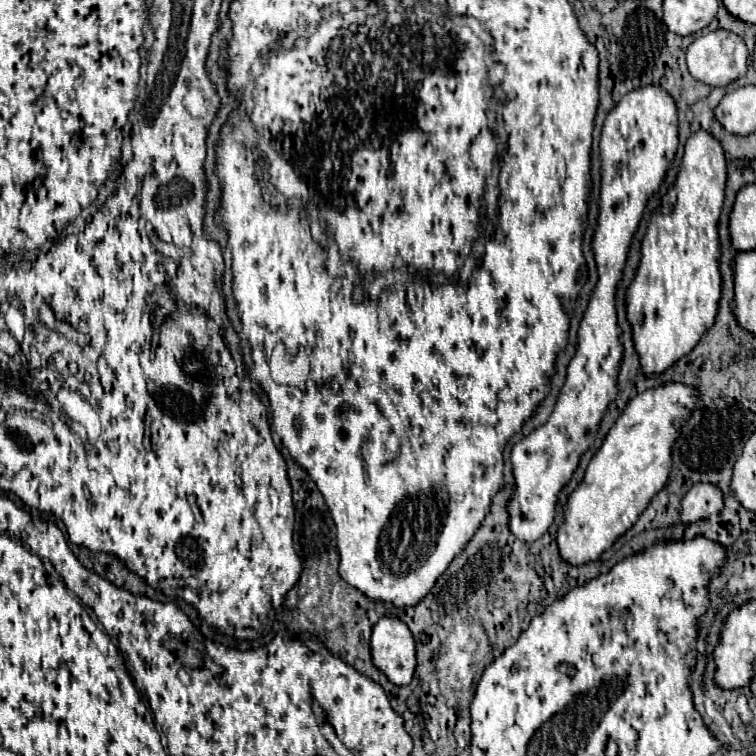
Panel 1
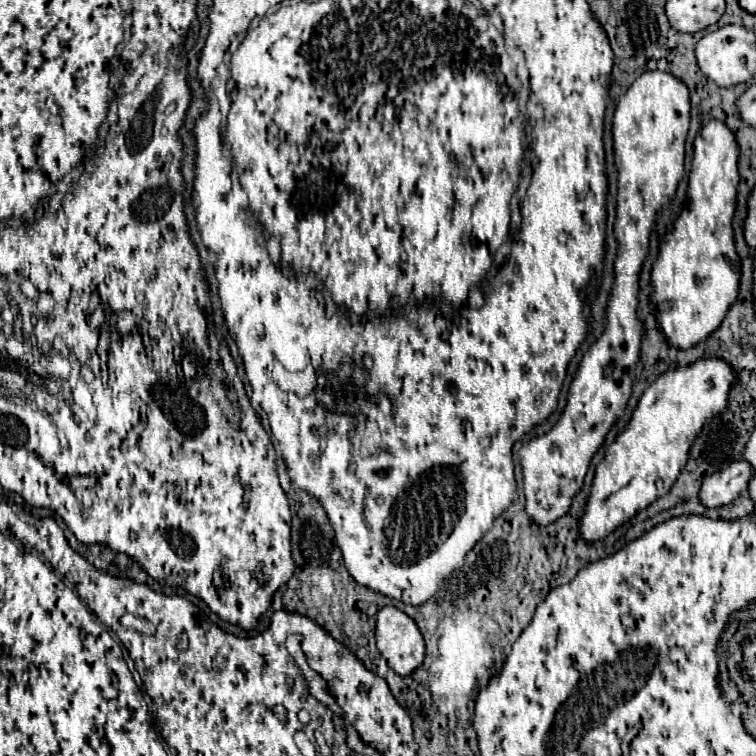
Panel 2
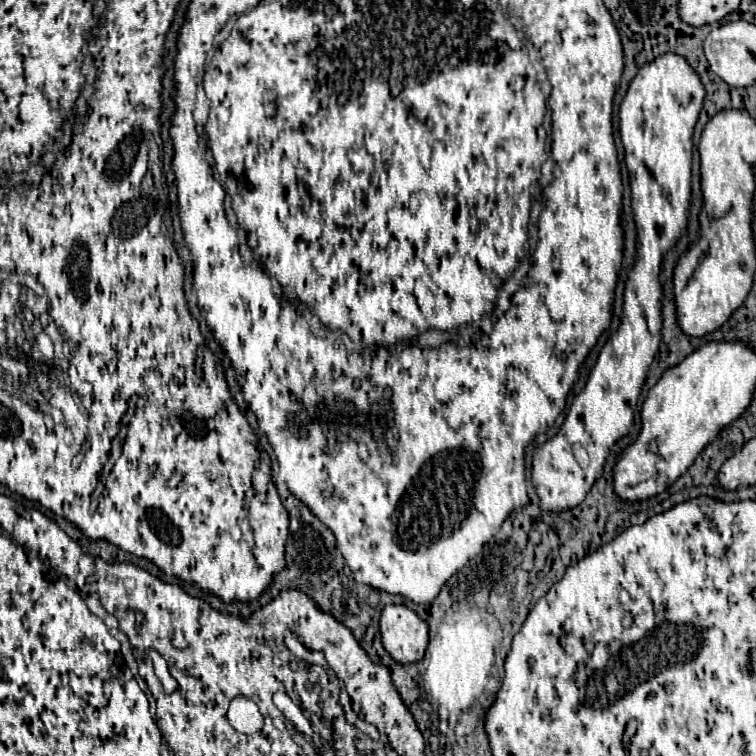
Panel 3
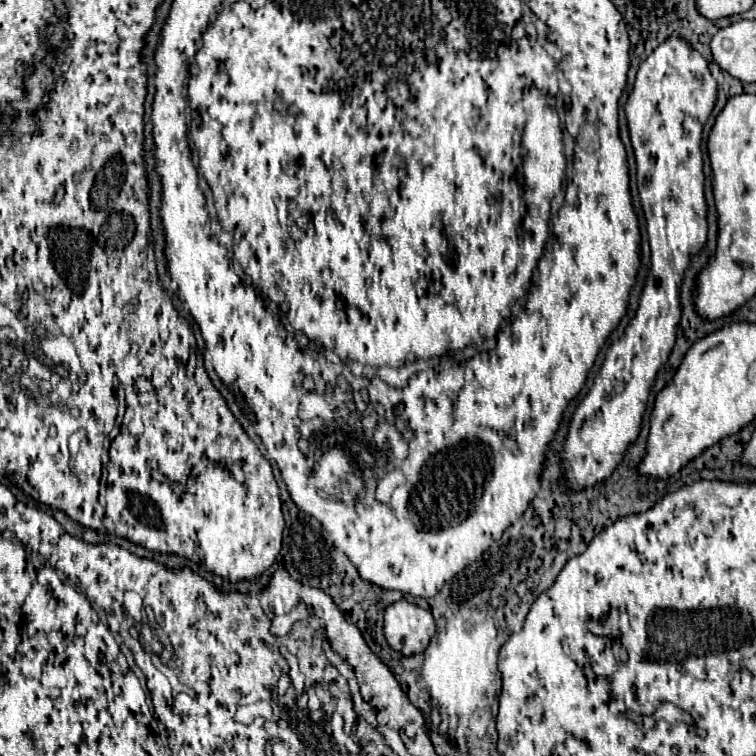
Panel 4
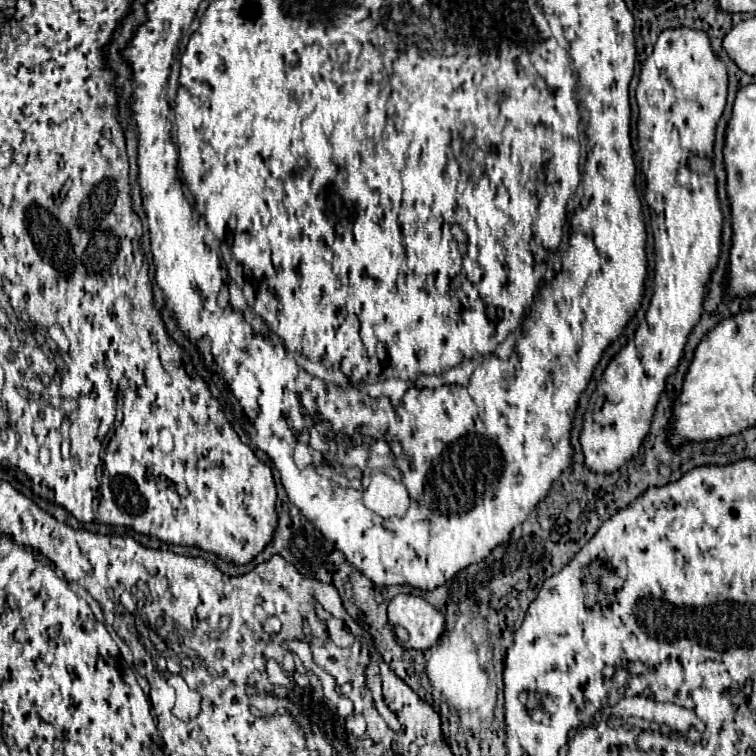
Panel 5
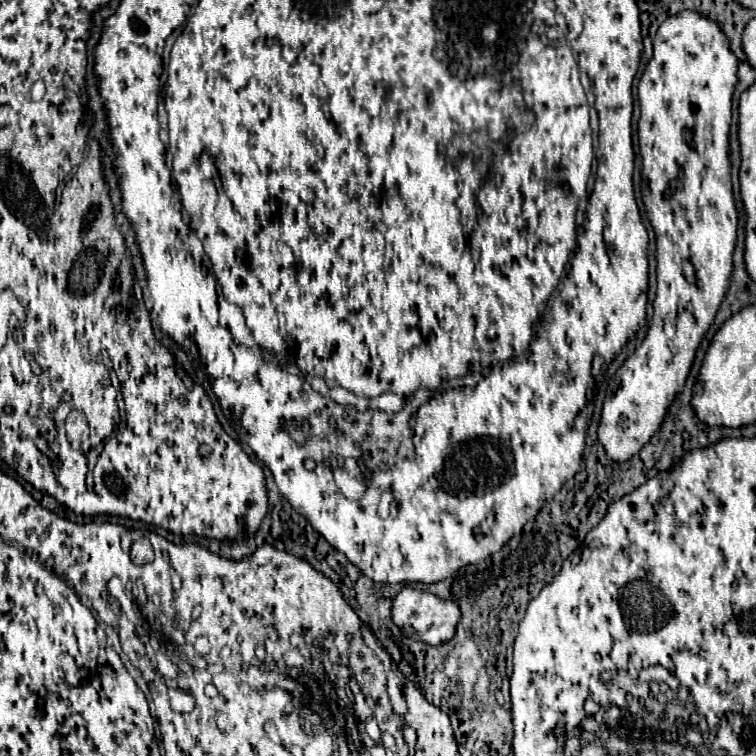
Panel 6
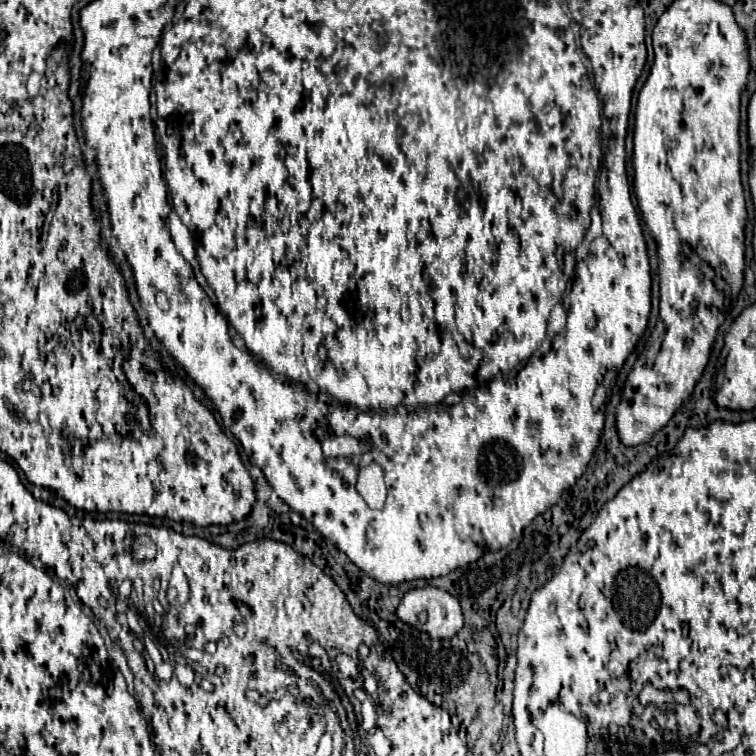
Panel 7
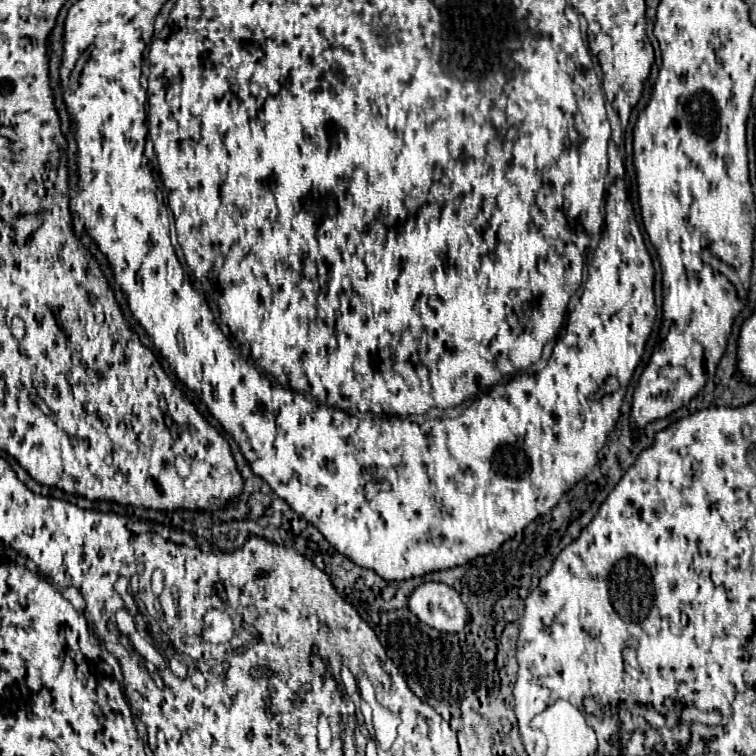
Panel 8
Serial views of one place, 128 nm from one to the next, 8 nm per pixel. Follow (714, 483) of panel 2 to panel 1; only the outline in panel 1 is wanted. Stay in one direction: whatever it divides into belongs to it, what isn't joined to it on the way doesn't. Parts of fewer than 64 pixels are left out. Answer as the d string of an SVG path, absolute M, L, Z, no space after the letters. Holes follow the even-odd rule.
M694 484L680 502L680 524L706 520L722 510L722 492L714 484Z

